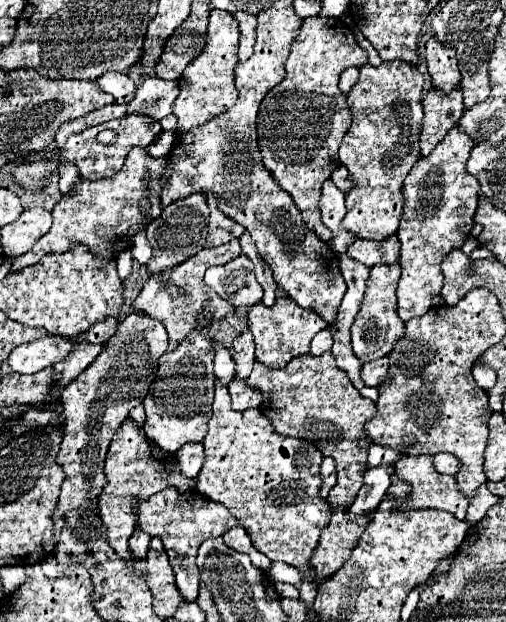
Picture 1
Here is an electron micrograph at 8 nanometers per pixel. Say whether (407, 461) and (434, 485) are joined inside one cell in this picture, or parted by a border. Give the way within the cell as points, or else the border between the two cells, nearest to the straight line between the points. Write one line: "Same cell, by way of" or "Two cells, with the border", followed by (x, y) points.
Same cell, by way of (433, 482)

